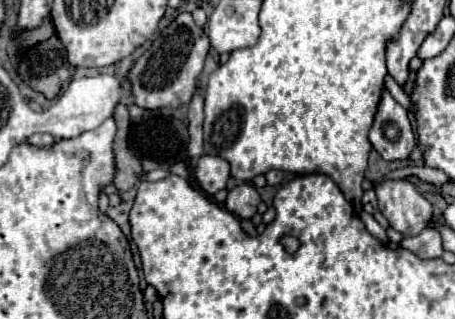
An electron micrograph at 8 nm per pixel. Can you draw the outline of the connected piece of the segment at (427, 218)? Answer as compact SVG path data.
M390 180L374 188L378 208L402 236L416 236L432 222L432 204L406 180Z

